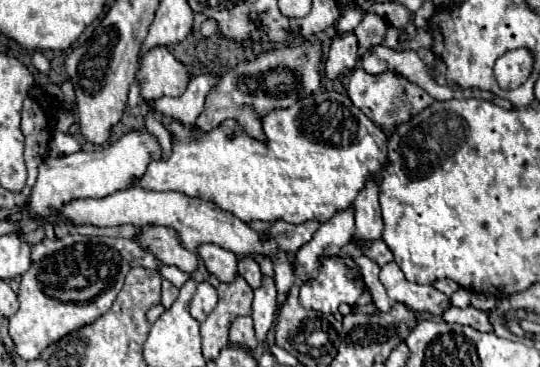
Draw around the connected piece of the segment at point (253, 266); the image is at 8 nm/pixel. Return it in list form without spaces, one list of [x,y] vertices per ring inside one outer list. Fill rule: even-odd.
[[[243,257],[239,259],[239,275],[249,283],[251,289],[257,289],[261,285],[261,271],[259,271],[259,265],[253,257]]]

